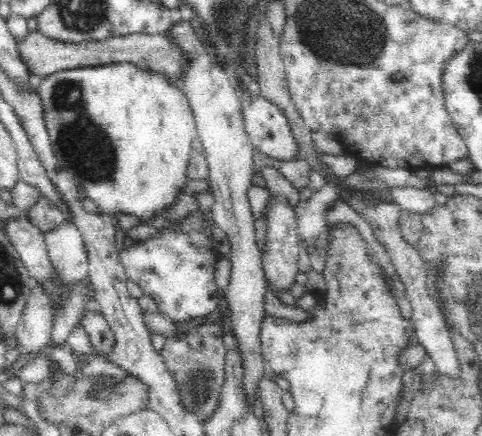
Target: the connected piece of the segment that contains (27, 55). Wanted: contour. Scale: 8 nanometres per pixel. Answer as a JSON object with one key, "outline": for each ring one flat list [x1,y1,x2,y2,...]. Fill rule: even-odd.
{"outline":[[39,31,30,32,23,42,17,44,23,61,29,65,31,73,38,78,53,72,67,71,82,67,95,67,103,64,132,64,141,71,161,75,171,84,181,84,189,66,189,53,177,41,171,31,158,33,133,33,109,39,65,43,47,38]]}

